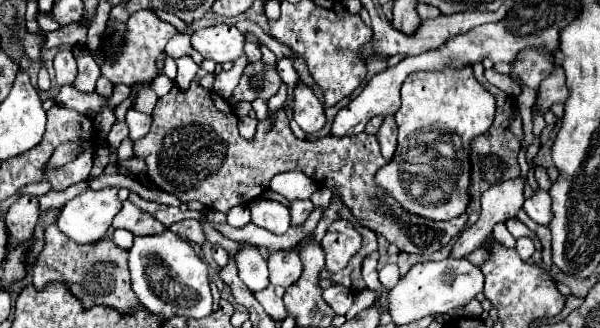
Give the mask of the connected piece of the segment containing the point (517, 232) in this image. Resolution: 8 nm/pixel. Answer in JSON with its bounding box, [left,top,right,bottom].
[505,218,541,250]

